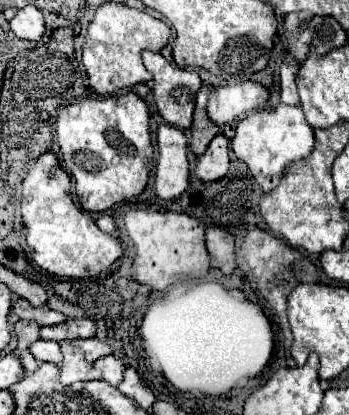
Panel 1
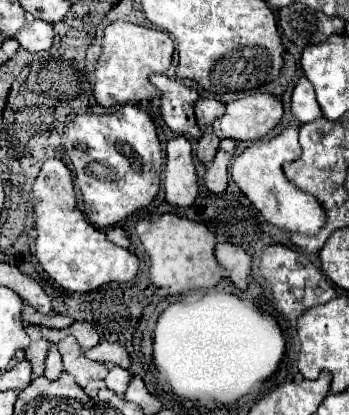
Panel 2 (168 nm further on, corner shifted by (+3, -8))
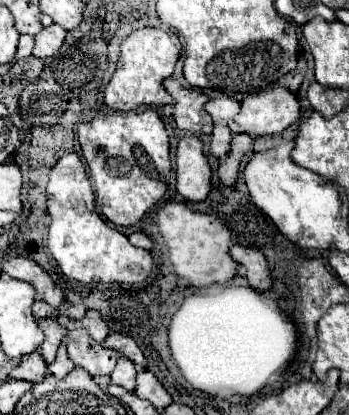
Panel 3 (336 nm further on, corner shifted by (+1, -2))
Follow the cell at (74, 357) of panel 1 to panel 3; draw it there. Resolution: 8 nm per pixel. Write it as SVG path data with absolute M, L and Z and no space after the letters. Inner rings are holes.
M72 330L62 338L62 344L68 348L70 360L84 368L90 376L106 376L112 374L118 352L108 350L102 344L94 342L88 330Z

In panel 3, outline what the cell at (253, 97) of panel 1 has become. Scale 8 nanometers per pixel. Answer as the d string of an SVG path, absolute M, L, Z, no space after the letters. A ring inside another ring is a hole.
M270 86L242 100L240 112L228 120L228 128L234 134L258 138L286 130L298 116L300 104L296 96L282 86Z

